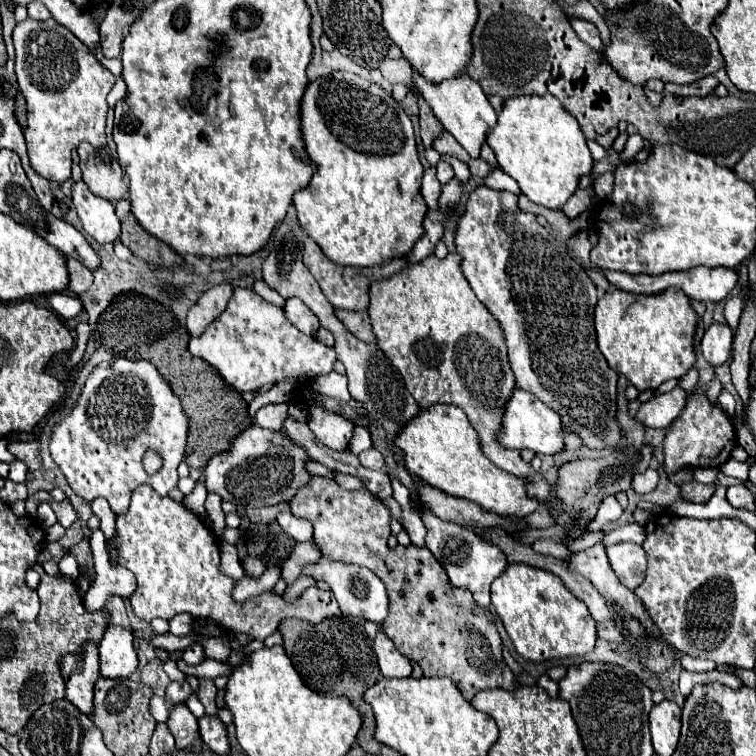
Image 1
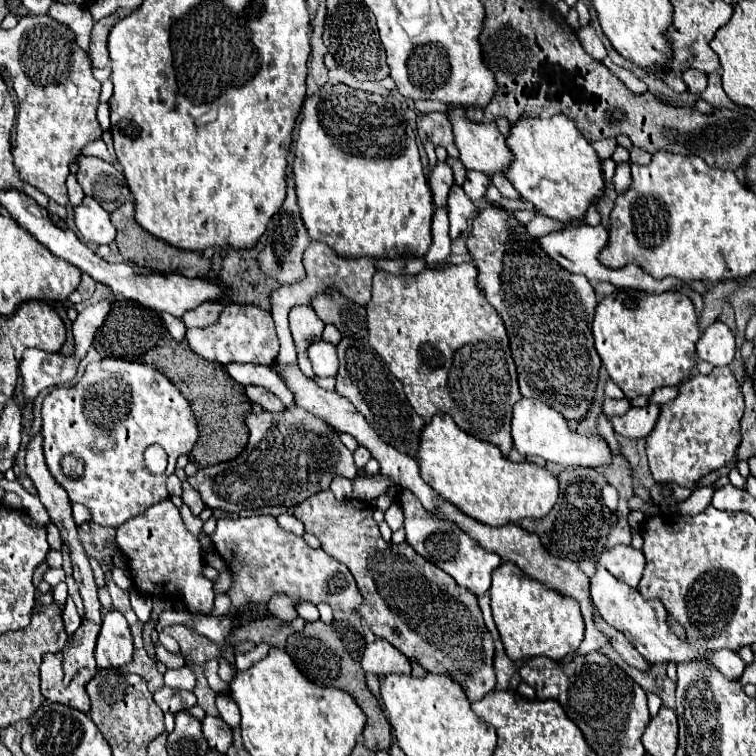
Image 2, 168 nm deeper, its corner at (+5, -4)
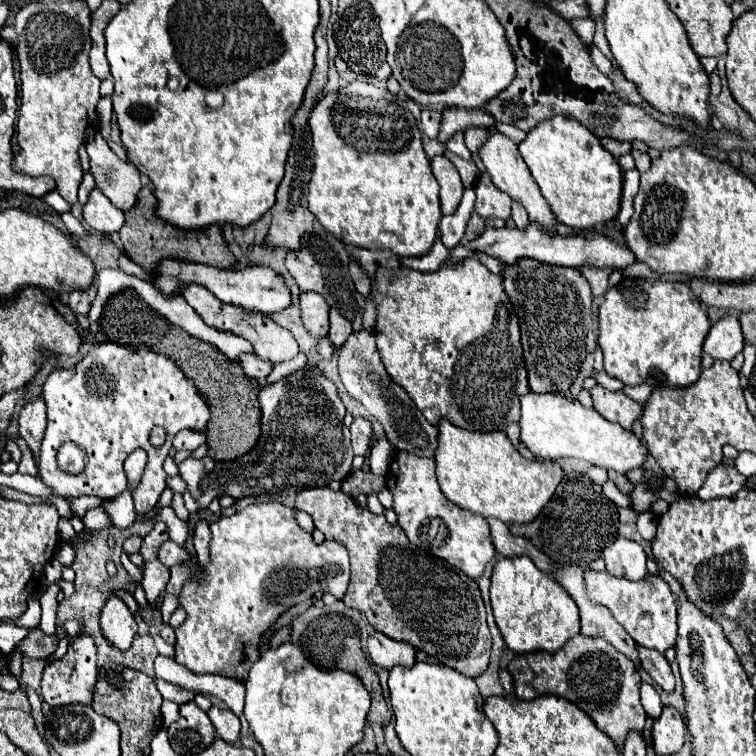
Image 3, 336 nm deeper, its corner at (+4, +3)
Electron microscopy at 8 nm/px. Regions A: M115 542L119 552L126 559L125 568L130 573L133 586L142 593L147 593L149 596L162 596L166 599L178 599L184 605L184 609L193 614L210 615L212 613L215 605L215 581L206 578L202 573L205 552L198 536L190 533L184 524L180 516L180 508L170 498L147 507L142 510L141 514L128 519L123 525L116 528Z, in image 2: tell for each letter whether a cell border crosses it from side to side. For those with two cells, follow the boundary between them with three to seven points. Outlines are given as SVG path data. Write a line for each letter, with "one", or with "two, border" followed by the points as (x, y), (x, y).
A: one

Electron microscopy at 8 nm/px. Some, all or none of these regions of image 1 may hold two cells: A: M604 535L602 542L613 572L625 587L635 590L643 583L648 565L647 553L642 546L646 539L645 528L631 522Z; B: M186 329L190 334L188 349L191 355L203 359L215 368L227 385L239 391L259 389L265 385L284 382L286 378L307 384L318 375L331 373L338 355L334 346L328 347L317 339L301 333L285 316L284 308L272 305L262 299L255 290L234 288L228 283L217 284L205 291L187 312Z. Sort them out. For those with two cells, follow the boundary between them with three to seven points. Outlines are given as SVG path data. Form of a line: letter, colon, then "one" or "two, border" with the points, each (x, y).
A: two, border (641, 545), (633, 541), (621, 541), (606, 546)
B: two, border (234, 288), (224, 309), (199, 334), (190, 336)

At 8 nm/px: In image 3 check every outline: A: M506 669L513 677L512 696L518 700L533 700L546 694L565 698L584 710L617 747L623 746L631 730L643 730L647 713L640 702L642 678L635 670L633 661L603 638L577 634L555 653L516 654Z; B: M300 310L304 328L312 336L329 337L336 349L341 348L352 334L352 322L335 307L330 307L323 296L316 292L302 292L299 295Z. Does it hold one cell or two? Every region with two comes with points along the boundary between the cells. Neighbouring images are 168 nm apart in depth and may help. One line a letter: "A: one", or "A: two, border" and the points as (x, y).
A: one
B: two, border (330, 307), (329, 322), (328, 336)

